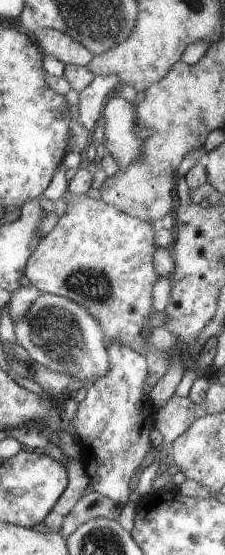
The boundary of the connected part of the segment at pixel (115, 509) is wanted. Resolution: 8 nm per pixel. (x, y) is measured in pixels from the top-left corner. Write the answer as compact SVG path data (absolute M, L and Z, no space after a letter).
M92 490L75 504L59 532L68 538L80 525L98 517L118 521L122 508L111 498Z

